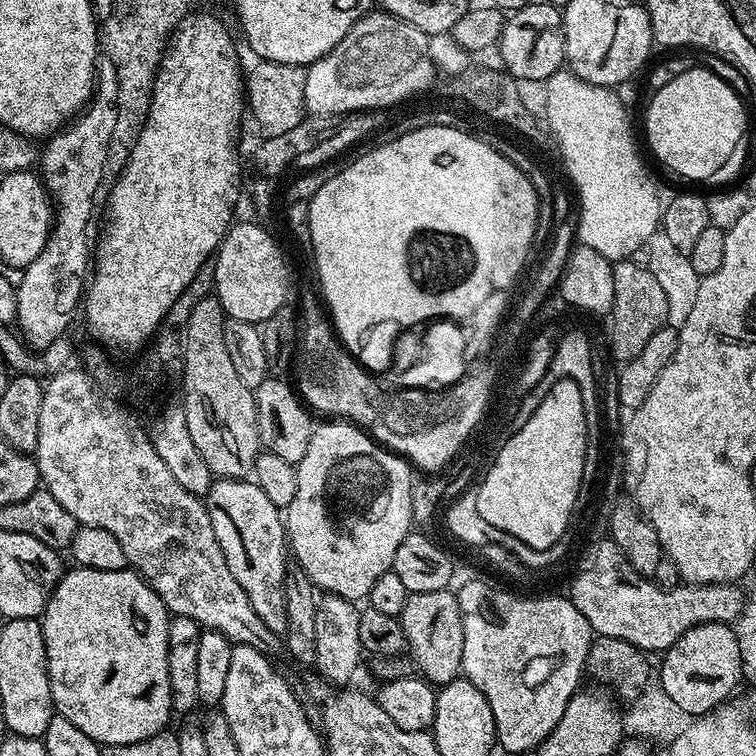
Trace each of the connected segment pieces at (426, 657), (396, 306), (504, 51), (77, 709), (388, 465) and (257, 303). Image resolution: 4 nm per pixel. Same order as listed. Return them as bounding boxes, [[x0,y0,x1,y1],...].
[[398,590,462,686],[308,125,539,374],[498,2,565,82],[40,566,174,746],[286,422,414,602],[214,227,284,326]]

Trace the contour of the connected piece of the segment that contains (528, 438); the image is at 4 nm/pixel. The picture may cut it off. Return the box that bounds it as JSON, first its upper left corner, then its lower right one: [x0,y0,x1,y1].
[477,384,588,548]

